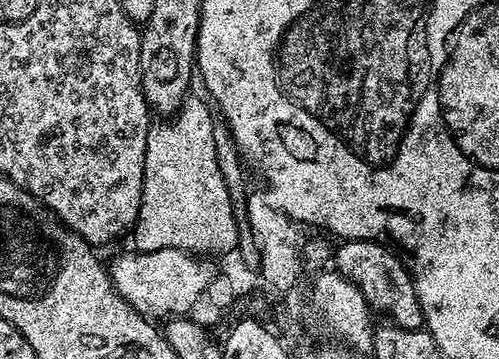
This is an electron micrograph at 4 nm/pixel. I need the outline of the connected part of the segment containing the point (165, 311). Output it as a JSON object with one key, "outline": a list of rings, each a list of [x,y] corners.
{"outline":[[[162,248],[161,251],[133,252],[134,254],[120,254],[110,262],[110,273],[116,290],[126,304],[130,304],[138,313],[147,316],[149,319],[164,318],[171,319],[173,316],[188,316],[193,313],[192,305],[199,298],[203,299],[208,293],[210,284],[217,278],[218,270],[215,270],[207,257],[197,256],[195,253],[188,253],[178,248]]]}

